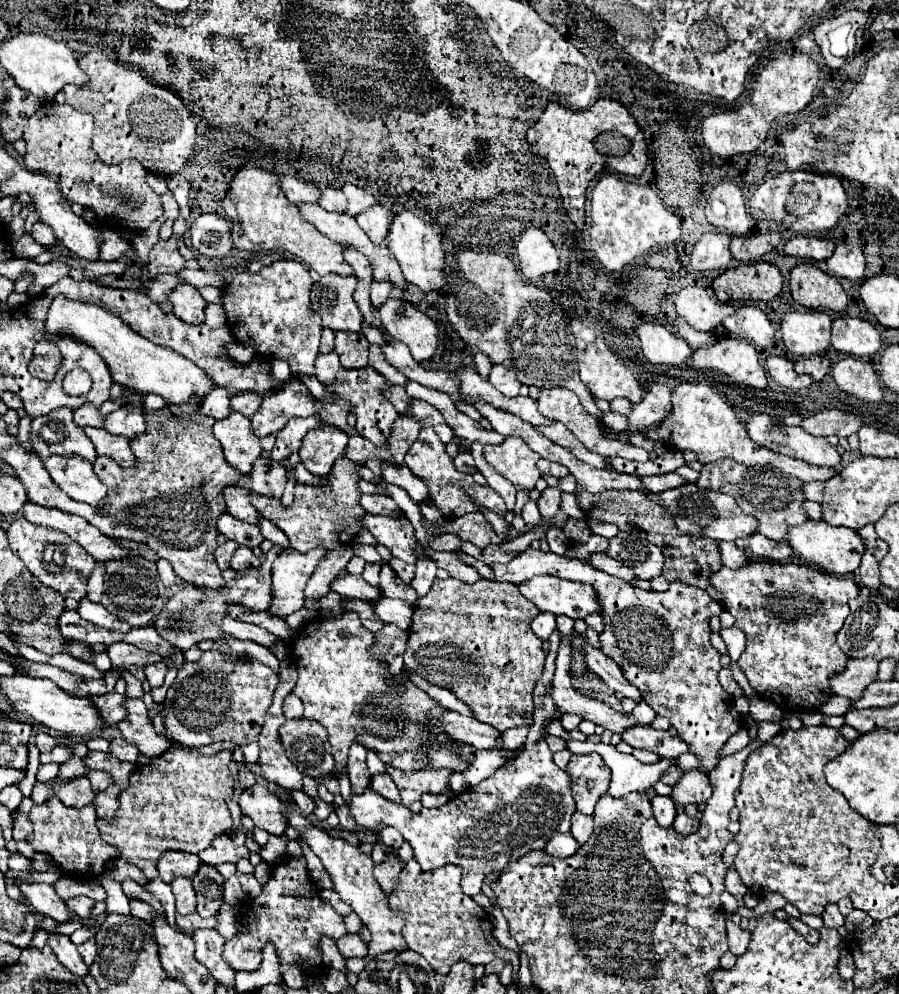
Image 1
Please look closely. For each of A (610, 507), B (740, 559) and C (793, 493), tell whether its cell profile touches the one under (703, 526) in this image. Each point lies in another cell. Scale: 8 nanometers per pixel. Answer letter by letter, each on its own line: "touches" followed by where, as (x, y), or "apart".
A: touches (677, 525)
B: touches (726, 540)
C: touches (734, 499)

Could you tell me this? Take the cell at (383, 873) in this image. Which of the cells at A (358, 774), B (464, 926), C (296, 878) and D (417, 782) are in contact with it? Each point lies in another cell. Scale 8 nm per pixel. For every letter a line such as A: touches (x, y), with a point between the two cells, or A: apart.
A: apart
B: touches (396, 879)
C: apart
D: apart

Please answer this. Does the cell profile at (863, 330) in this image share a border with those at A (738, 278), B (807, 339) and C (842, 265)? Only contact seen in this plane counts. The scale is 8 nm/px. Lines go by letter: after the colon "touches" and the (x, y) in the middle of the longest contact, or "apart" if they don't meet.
A: apart
B: touches (830, 330)
C: apart

